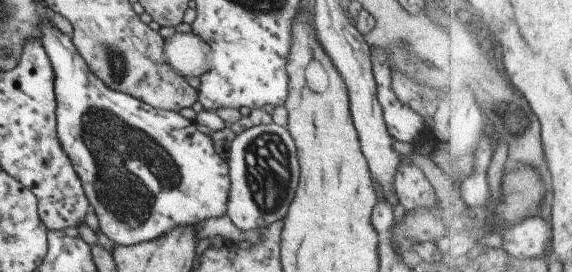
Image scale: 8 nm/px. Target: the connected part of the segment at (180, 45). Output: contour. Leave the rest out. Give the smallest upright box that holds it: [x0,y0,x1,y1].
[164,33,211,77]

